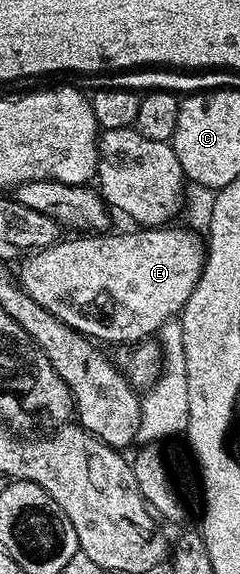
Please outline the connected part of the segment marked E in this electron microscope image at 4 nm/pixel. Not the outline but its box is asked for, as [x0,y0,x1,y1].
[17,227,204,346]

